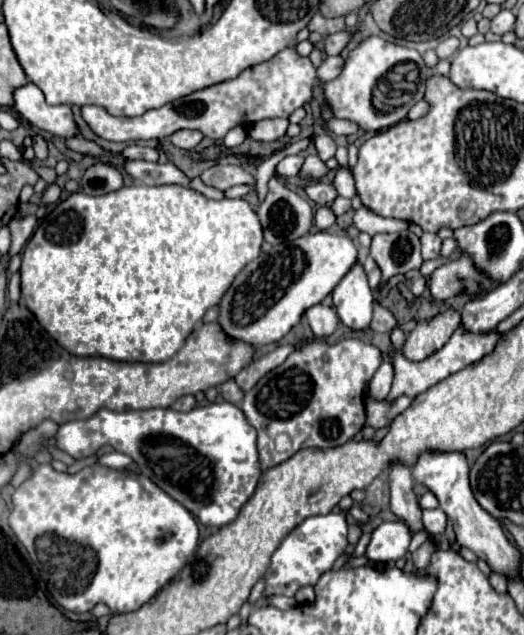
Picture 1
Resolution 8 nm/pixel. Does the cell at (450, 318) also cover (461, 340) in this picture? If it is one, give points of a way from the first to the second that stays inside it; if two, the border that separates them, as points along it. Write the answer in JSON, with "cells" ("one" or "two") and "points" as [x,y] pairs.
{"cells":"two","points":[[400,351],[408,360],[421,362],[434,354],[434,352],[440,350],[462,323]]}

